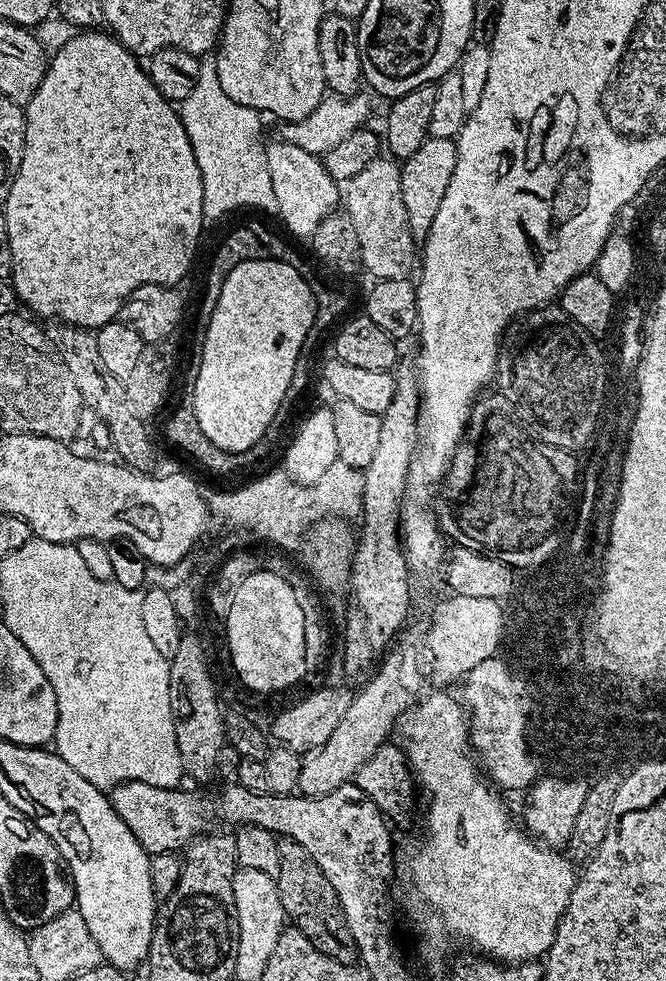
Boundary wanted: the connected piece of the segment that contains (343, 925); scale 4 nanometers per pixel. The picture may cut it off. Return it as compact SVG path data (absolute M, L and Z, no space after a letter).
M287 838L277 839L278 874L275 882L278 886L278 898L282 898L282 910L290 921L291 927L297 928L322 954L335 960L352 962L358 953L354 934L350 934L350 926L346 922L346 914L342 910L342 902L338 902L338 894L334 894L334 886L322 874L318 862L310 858L306 846Z

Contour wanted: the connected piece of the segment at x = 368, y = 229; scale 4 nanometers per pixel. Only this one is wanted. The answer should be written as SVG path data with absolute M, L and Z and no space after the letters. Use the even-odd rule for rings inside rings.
M392 158L370 162L366 170L348 181L346 204L347 200L346 211L354 222L354 230L358 230L363 271L376 280L411 277L418 264L418 241L412 236L406 205L402 202L400 164Z

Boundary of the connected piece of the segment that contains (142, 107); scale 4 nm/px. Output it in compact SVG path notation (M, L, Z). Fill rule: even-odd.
M80 30L72 36L60 49L57 50L56 56L51 57L46 74L30 102L24 108L24 120L26 121L26 142L24 143L24 153L22 154L22 166L18 170L18 178L14 178L14 186L10 186L10 194L6 202L2 205L2 218L6 222L8 231L8 245L12 255L12 271L10 273L10 283L16 289L16 294L21 305L28 304L29 313L37 312L40 316L56 316L57 321L66 324L75 324L78 328L95 330L101 328L104 324L113 323L114 318L119 317L120 307L127 300L129 294L138 286L143 284L167 284L169 286L179 285L180 279L188 272L188 267L192 264L192 259L196 256L196 247L200 244L200 231L206 227L206 221L202 214L202 174L198 170L198 162L194 158L194 150L190 146L190 138L186 134L184 124L180 121L180 113L175 107L160 93L154 86L154 82L149 78L145 65L133 53L129 52L115 36L104 30Z

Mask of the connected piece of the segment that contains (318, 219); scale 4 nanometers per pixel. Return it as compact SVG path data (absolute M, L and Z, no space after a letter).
M279 142L264 150L264 159L268 162L270 178L274 186L274 198L278 198L276 212L284 219L284 224L296 236L311 237L314 230L324 219L337 211L342 200L342 192L335 180L324 169L321 157L302 150L302 146Z

